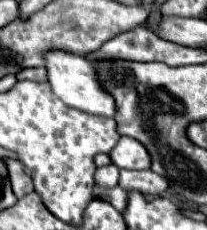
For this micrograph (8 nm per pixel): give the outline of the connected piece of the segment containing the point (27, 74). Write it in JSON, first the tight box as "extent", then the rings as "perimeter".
{"extent":[17,68,47,82],"perimeter":[[[23,68],[23,70],[17,74],[17,80],[43,82],[43,80],[47,80],[47,70],[45,70],[45,68]]]}

